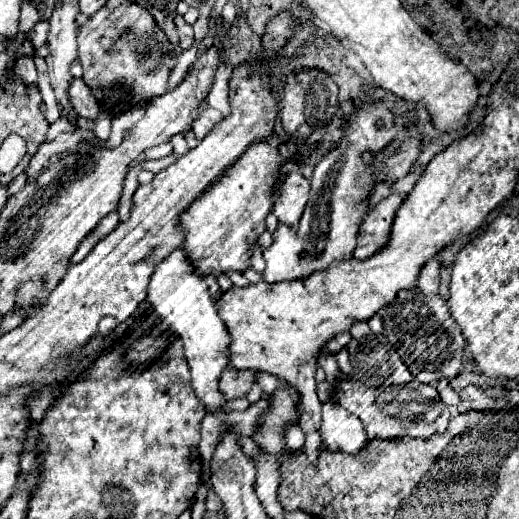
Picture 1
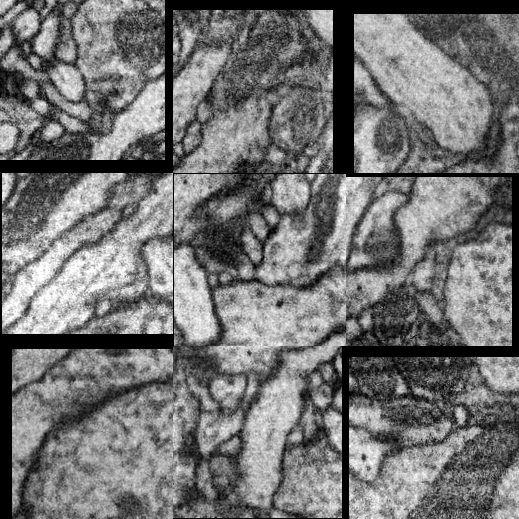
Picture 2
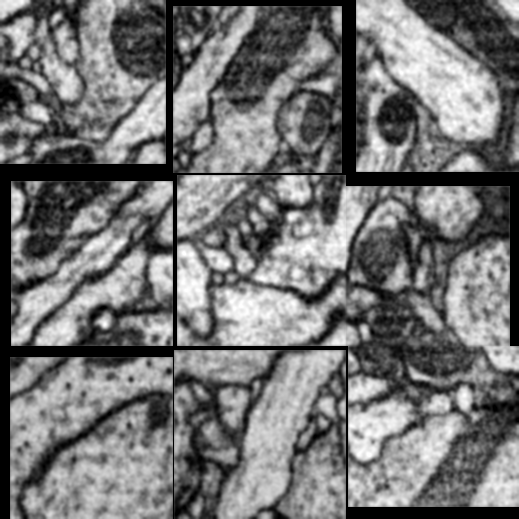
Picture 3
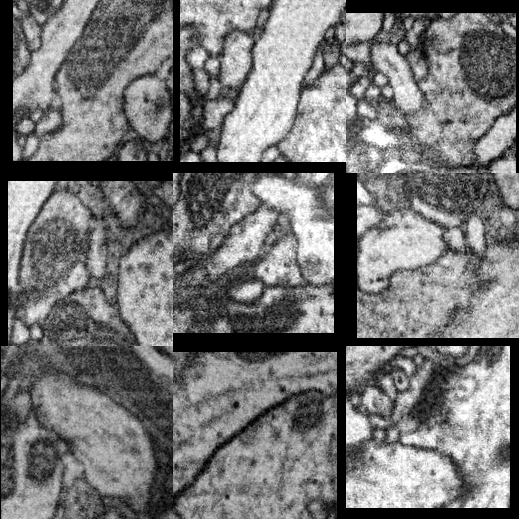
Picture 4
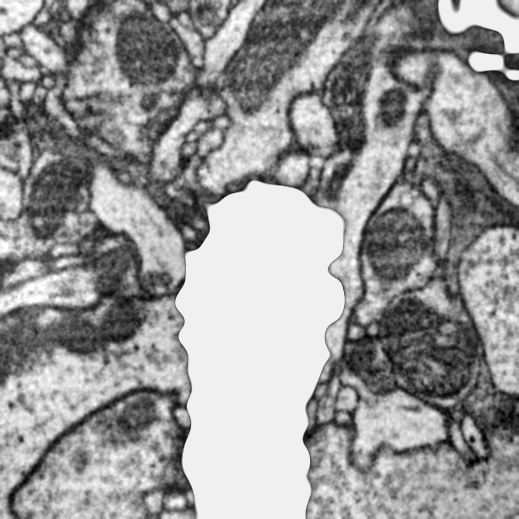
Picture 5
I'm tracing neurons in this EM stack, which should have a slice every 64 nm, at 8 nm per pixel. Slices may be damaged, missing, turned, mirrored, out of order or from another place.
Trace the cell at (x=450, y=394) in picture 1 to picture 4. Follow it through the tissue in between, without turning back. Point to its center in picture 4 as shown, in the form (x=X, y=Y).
(x=476, y=234)

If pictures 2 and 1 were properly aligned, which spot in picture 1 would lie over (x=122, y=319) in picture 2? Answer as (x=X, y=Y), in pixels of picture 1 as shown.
(x=120, y=331)

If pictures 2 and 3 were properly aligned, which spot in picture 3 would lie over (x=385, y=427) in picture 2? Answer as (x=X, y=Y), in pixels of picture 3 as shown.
(x=385, y=404)

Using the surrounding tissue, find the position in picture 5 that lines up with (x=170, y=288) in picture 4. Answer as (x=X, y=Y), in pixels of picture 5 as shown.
(x=509, y=281)

